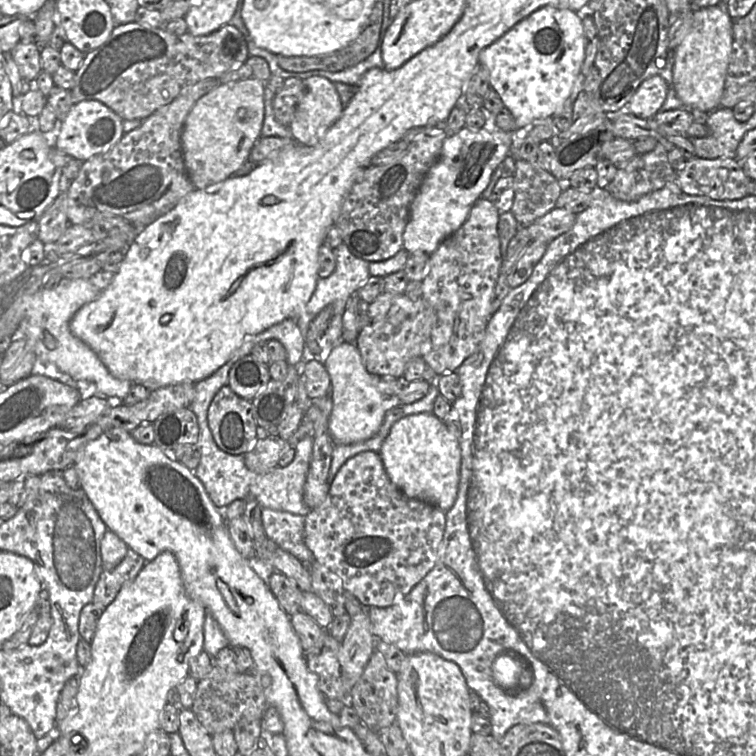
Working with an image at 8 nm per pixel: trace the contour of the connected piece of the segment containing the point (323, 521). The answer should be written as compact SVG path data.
M366 451L348 459L340 468L330 484L325 502L305 516L304 540L313 553L315 560L337 574L346 591L352 593L364 608L385 608L407 595L435 566L438 558L439 546L442 541L446 525L446 512L438 507L405 496L388 477L378 452Z

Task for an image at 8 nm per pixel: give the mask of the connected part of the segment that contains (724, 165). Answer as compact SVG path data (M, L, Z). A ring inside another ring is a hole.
M695 157L684 162L683 167L676 172L675 180L688 195L703 196L713 200L737 200L747 196L747 185L751 180L744 172L741 161L736 158L702 159Z

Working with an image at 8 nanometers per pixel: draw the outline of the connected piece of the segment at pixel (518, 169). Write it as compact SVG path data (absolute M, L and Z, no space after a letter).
M515 158L514 199L510 212L521 227L556 208L564 183L542 169L537 162Z

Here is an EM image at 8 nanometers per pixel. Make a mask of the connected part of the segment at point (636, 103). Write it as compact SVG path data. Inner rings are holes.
M659 75L646 79L626 105L626 112L641 119L652 119L667 96L667 84Z

